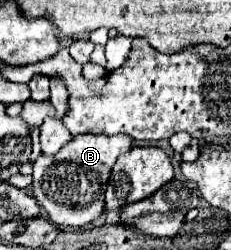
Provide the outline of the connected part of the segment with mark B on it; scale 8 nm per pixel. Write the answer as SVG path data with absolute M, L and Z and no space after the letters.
M76 135L68 145L64 145L64 149L60 149L60 153L48 157L48 155L40 155L38 161L34 163L34 173L32 173L32 197L38 201L38 205L48 213L50 221L56 227L84 227L90 221L94 221L96 217L102 215L104 211L104 191L106 191L106 183L112 171L112 165L116 163L116 159L132 149L132 139L124 137L124 135L112 135L112 137L104 137L104 135Z

